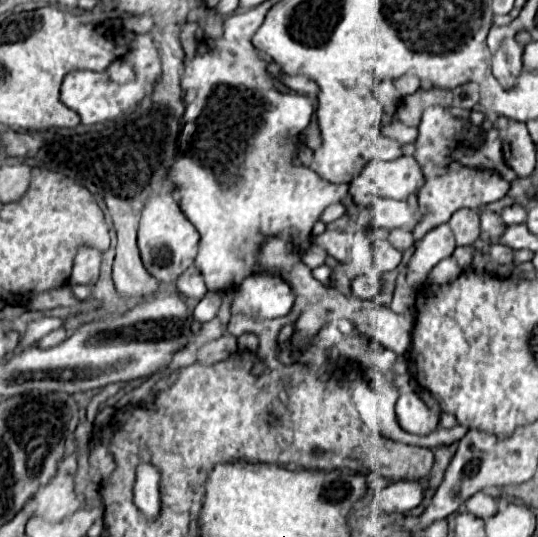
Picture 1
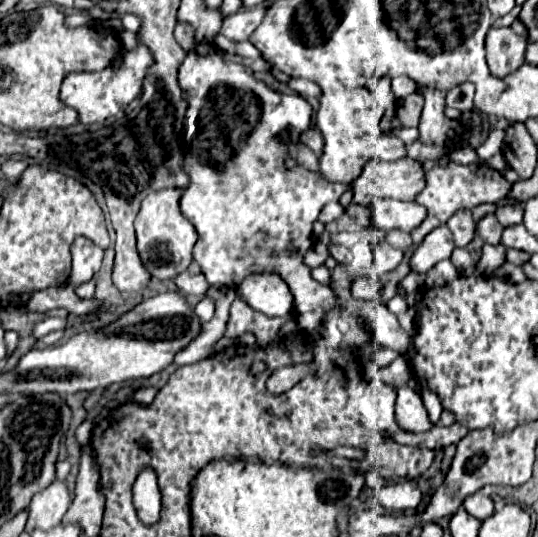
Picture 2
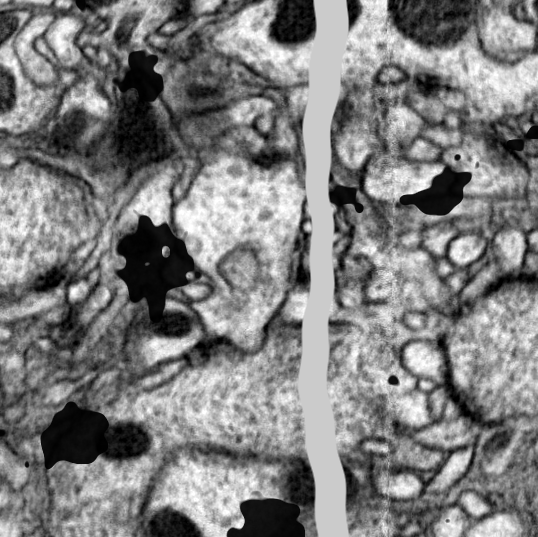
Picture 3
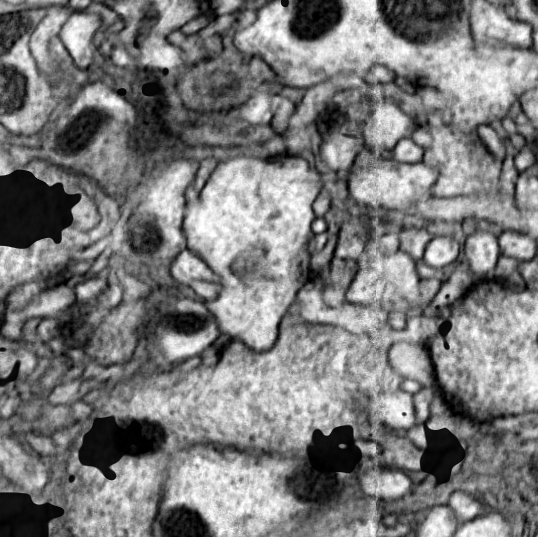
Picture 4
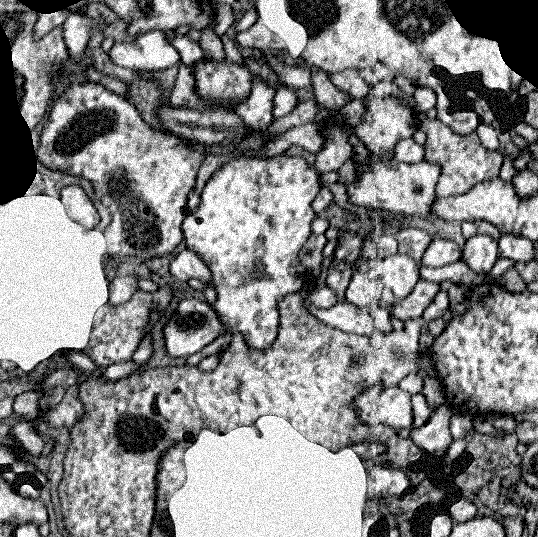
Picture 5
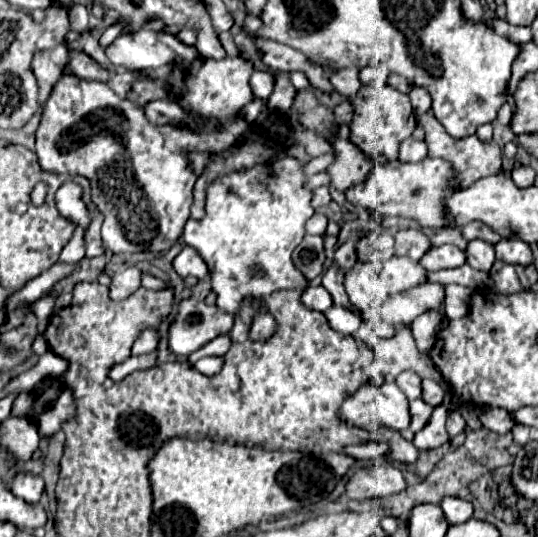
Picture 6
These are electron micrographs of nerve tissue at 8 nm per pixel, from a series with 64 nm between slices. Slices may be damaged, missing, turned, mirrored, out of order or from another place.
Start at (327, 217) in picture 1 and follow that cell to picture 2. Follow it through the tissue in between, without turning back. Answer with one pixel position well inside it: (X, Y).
(333, 211)

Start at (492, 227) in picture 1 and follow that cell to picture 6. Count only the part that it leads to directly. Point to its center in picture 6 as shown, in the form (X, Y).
(480, 255)

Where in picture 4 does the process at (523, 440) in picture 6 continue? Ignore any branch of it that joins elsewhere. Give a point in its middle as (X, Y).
(534, 431)

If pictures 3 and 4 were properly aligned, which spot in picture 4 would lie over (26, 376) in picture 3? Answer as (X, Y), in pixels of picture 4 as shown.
(40, 375)

